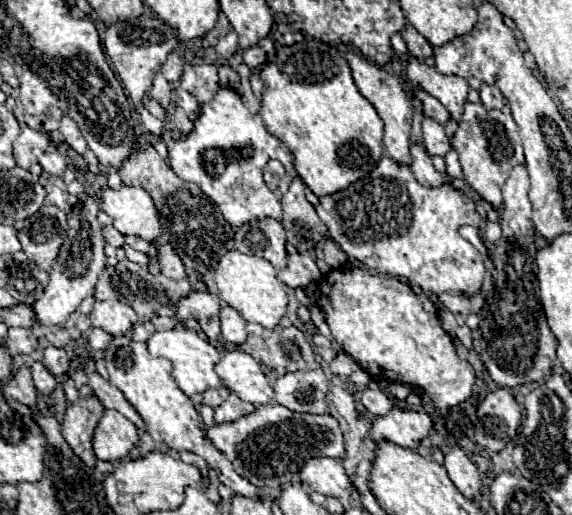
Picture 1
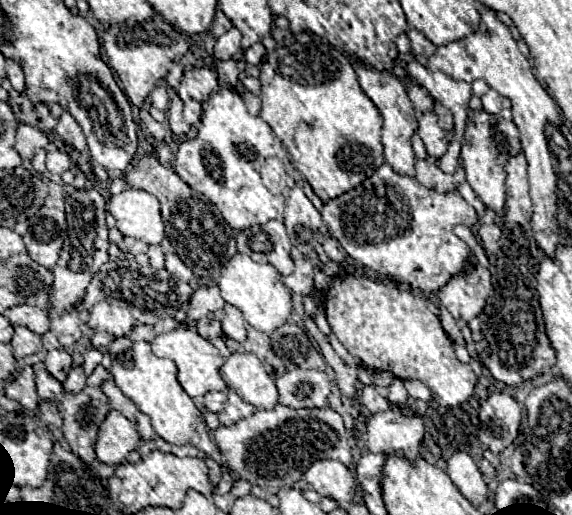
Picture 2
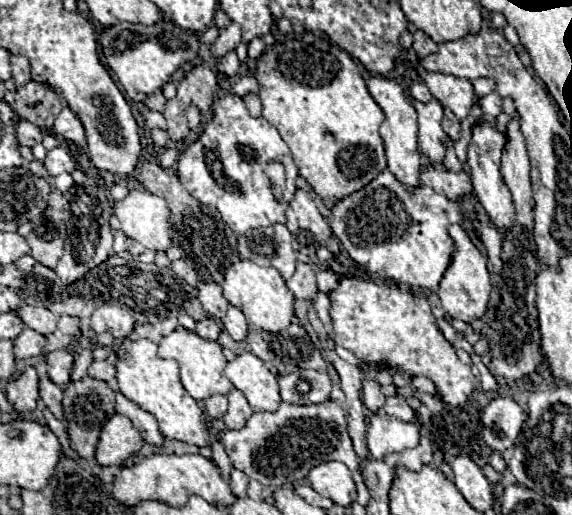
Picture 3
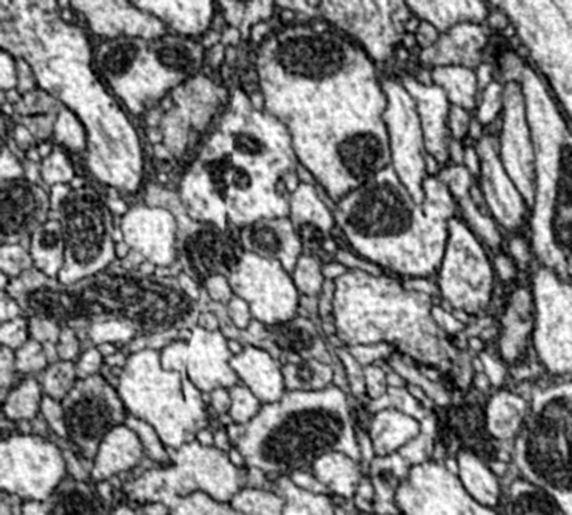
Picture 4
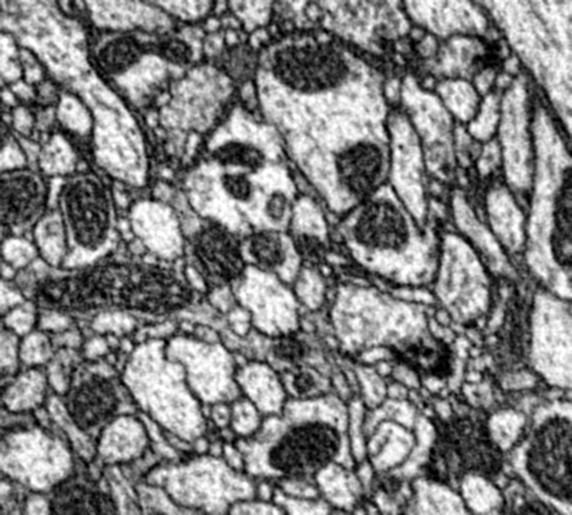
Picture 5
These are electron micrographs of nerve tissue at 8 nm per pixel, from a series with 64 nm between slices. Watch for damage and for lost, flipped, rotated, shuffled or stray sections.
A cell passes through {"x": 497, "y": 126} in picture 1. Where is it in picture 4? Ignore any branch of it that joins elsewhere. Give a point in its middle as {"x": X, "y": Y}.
{"x": 508, "y": 206}

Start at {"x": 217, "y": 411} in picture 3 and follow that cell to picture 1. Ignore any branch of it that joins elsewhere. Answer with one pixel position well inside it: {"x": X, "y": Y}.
{"x": 213, "y": 397}

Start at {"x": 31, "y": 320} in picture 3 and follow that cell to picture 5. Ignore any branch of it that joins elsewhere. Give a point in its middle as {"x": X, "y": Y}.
{"x": 48, "y": 320}

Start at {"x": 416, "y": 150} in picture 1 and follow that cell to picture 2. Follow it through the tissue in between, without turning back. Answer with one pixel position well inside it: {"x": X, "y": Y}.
{"x": 426, "y": 174}

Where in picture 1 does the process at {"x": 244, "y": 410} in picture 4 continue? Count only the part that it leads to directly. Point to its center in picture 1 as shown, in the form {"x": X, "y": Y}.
{"x": 235, "y": 408}

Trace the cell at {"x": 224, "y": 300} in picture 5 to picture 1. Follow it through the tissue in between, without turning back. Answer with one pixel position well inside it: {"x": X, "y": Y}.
{"x": 195, "y": 306}

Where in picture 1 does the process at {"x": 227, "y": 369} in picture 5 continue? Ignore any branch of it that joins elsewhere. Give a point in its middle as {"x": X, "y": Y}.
{"x": 193, "y": 358}

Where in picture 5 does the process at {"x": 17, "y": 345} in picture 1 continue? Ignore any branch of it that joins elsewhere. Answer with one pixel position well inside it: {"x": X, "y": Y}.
{"x": 35, "y": 350}

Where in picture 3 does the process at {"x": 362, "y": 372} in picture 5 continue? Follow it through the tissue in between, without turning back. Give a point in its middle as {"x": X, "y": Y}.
{"x": 373, "y": 398}

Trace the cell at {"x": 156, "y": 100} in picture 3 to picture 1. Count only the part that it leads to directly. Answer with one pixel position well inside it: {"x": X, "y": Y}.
{"x": 161, "y": 90}

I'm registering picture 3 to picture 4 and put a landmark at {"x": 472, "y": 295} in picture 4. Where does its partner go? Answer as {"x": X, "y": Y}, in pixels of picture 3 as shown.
{"x": 470, "y": 305}

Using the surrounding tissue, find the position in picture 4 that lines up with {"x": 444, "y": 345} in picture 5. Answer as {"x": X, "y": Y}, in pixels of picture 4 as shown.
{"x": 446, "y": 335}

